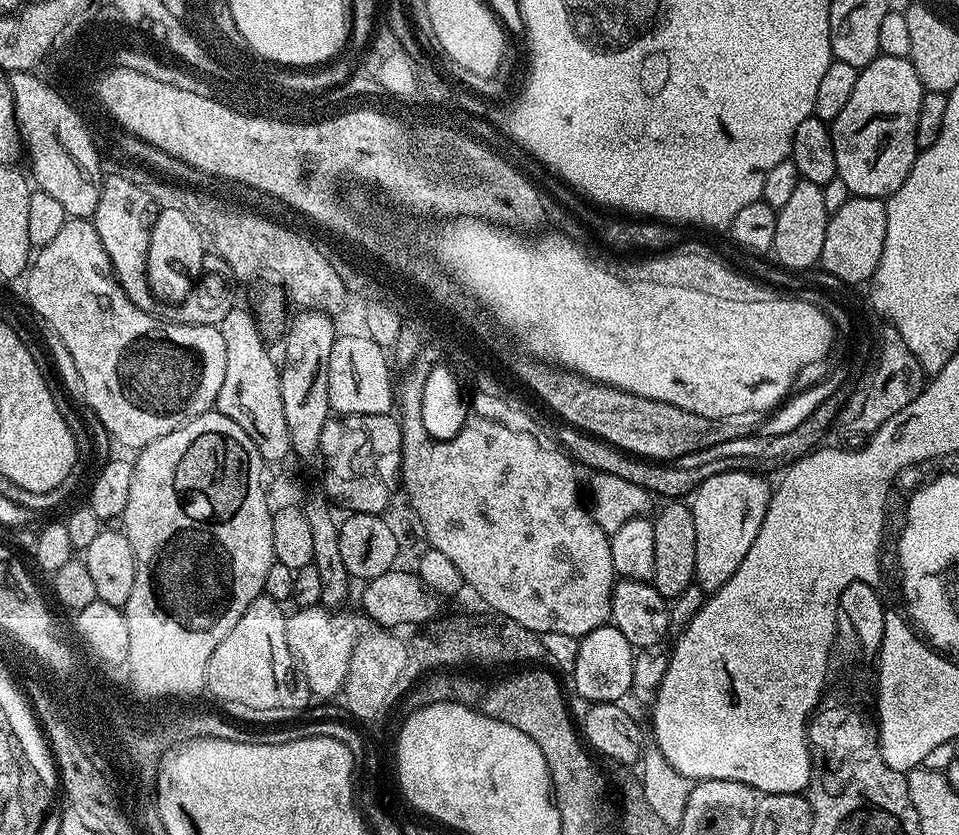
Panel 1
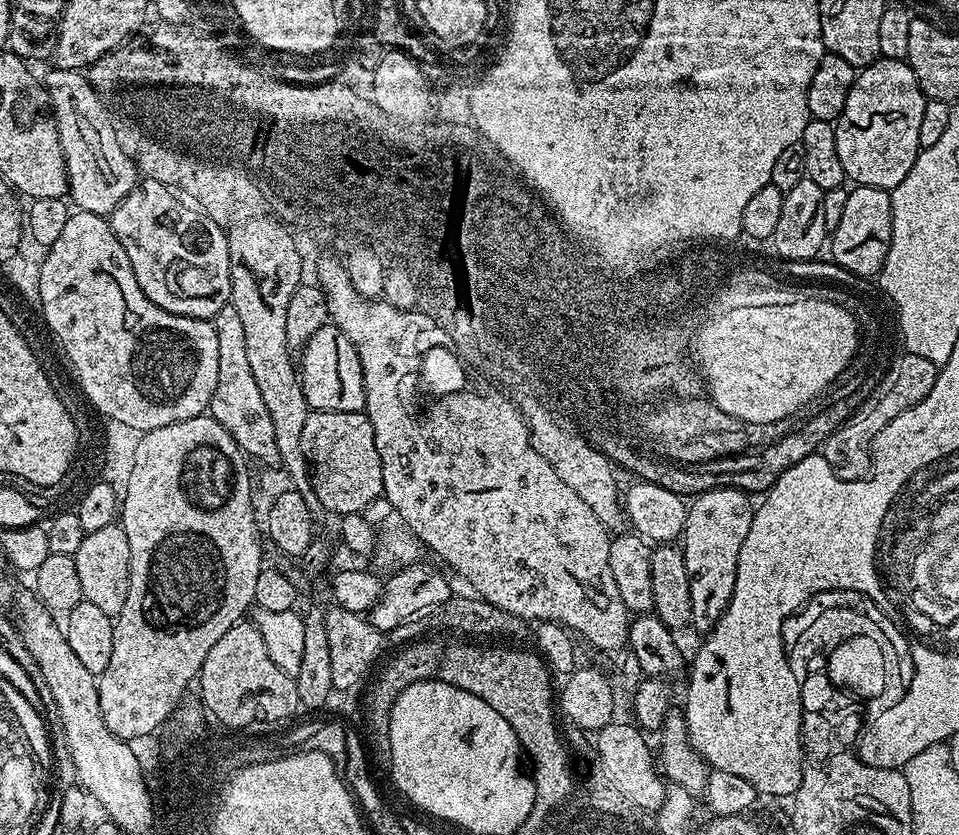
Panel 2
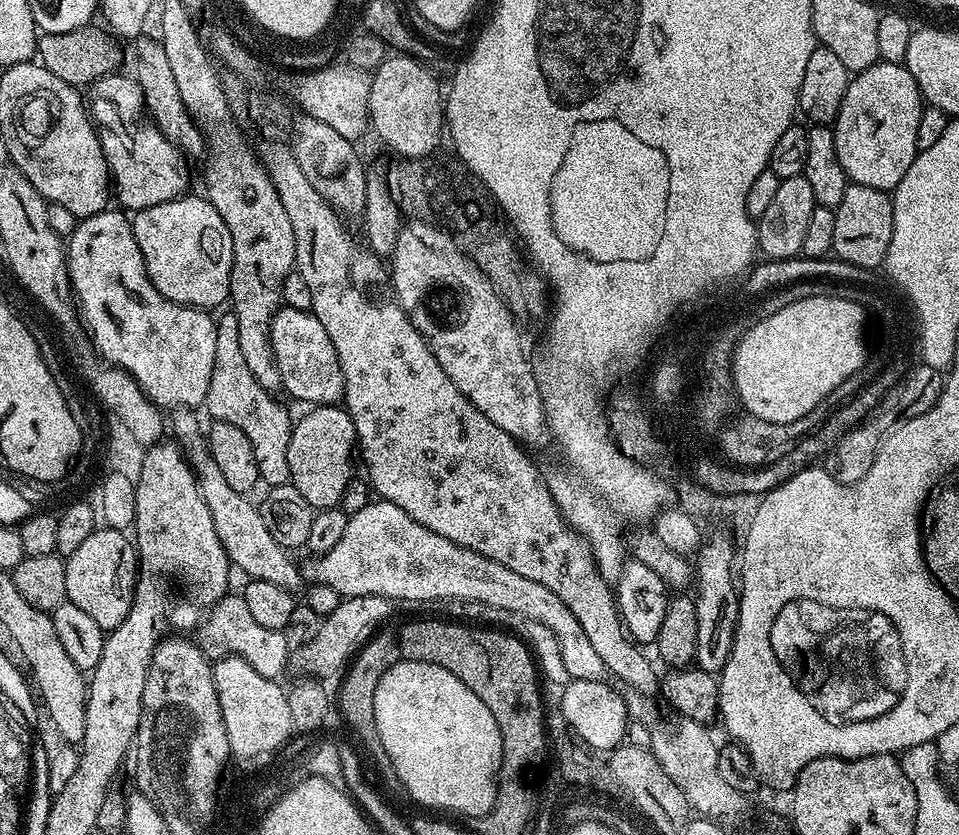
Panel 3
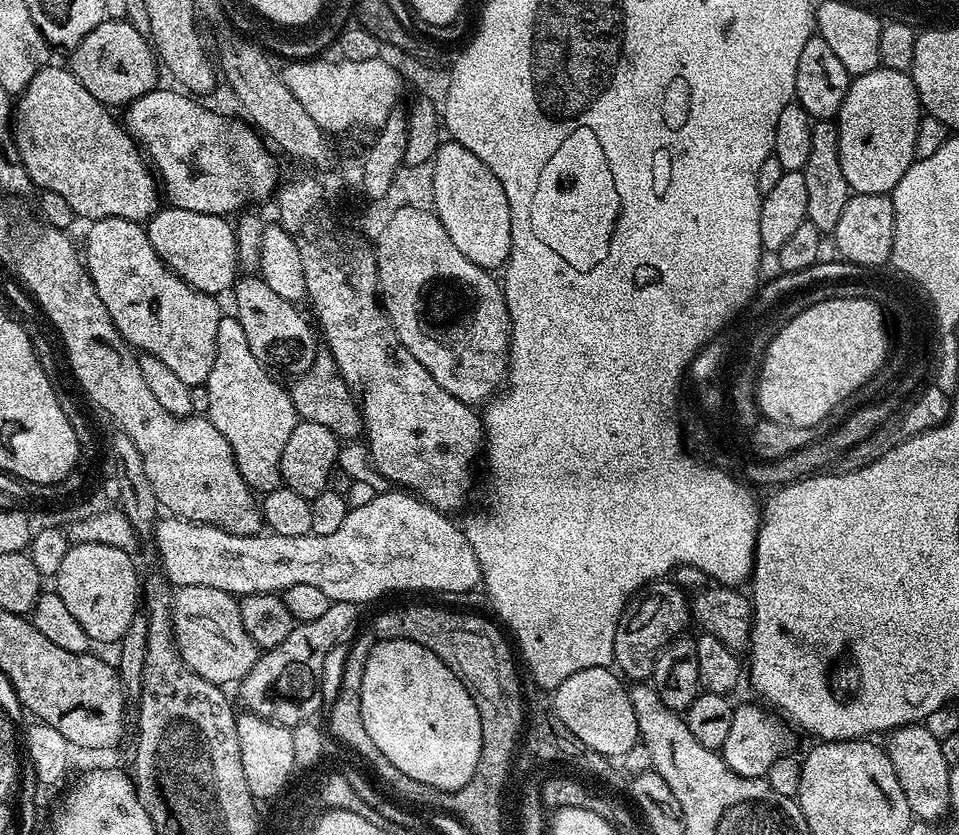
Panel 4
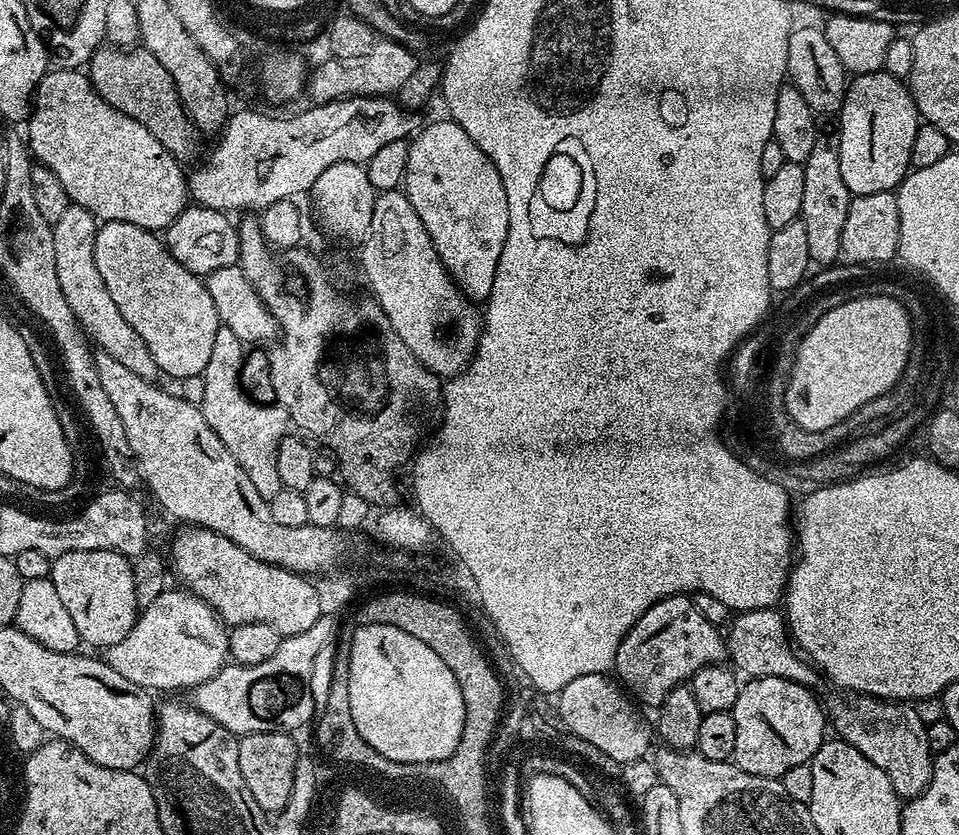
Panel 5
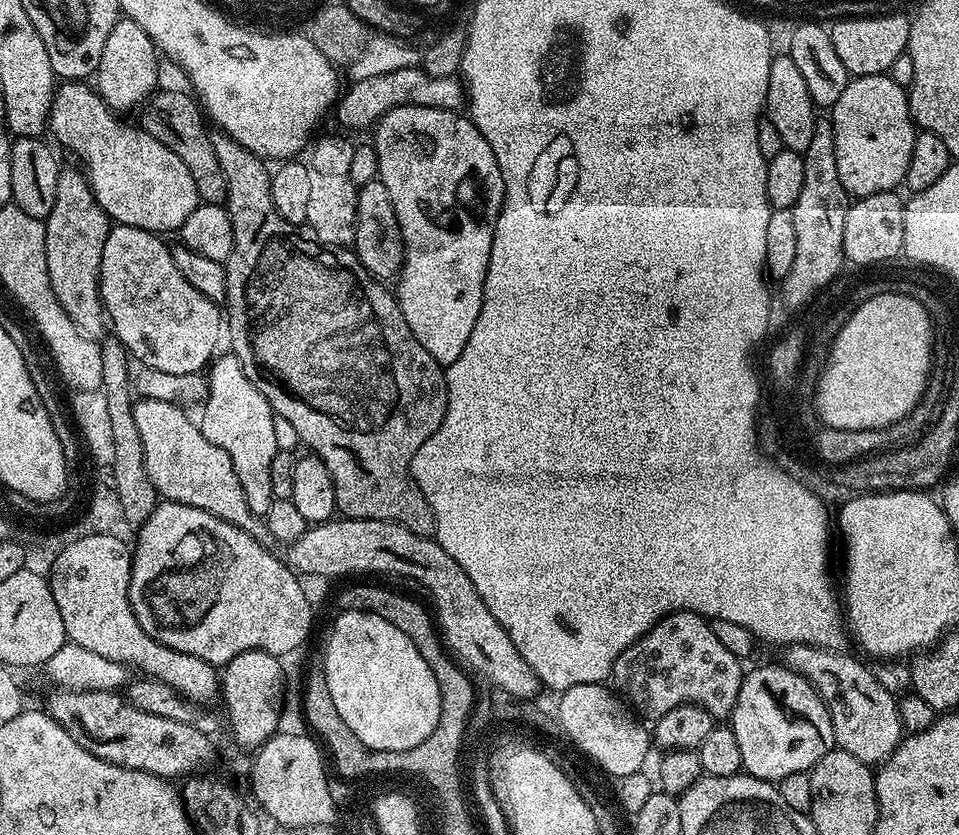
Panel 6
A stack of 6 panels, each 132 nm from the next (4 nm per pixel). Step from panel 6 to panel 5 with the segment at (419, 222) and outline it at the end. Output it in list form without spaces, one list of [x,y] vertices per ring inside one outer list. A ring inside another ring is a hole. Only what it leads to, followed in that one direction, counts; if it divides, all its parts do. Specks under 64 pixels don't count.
[[[443,119],[426,125],[420,133],[417,131],[411,137],[402,191],[408,197],[410,206],[414,206],[414,214],[422,218],[422,226],[426,226],[430,242],[457,288],[469,300],[484,302],[494,286],[498,258],[502,258],[502,246],[506,246],[506,234],[510,226],[506,186],[494,162],[490,162],[490,158],[476,145],[474,138],[470,138],[470,134],[466,134],[466,130],[462,130],[462,126],[458,126],[455,120]]]

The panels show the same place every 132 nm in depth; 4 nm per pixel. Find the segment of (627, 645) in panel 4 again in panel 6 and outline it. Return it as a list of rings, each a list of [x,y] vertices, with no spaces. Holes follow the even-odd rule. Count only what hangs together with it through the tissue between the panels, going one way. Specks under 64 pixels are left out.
[[[671,612],[670,615],[662,617],[641,640],[635,640],[630,647],[622,650],[612,667],[611,679],[616,680],[615,691],[641,717],[649,716],[649,721],[655,722],[662,714],[674,710],[674,706],[683,704],[698,704],[707,708],[713,717],[728,718],[738,702],[740,683],[745,678],[745,673],[740,672],[740,668],[741,661],[737,660],[734,654],[730,654],[730,650],[722,647],[722,642],[718,642],[709,621],[693,612]]]

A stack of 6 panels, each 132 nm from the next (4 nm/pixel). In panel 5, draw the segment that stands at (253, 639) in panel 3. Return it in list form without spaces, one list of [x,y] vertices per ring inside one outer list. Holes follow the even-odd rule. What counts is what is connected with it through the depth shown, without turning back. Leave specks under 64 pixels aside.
[[[187,590],[179,591],[160,593],[148,608],[137,615],[130,634],[102,652],[105,663],[118,670],[122,678],[156,694],[172,694],[175,688],[197,688],[206,682],[206,678],[220,671],[229,659],[229,629],[216,615],[215,608],[211,608],[201,596]]]

